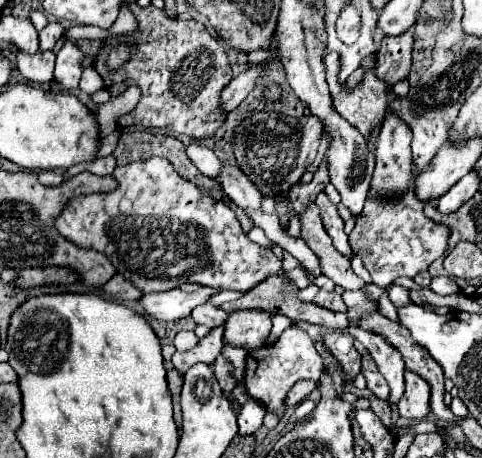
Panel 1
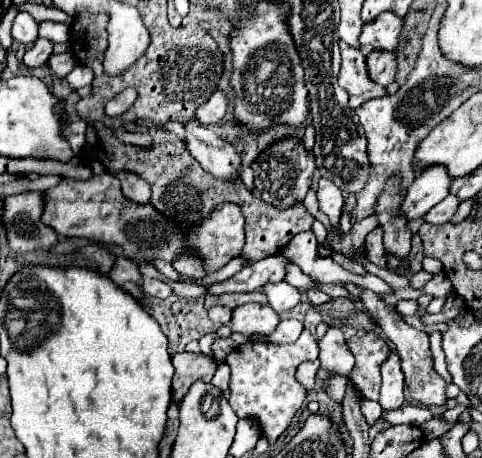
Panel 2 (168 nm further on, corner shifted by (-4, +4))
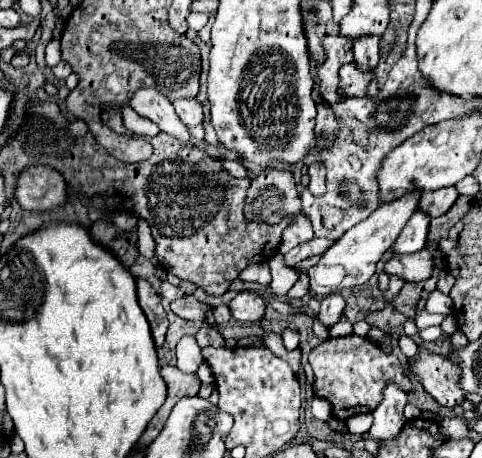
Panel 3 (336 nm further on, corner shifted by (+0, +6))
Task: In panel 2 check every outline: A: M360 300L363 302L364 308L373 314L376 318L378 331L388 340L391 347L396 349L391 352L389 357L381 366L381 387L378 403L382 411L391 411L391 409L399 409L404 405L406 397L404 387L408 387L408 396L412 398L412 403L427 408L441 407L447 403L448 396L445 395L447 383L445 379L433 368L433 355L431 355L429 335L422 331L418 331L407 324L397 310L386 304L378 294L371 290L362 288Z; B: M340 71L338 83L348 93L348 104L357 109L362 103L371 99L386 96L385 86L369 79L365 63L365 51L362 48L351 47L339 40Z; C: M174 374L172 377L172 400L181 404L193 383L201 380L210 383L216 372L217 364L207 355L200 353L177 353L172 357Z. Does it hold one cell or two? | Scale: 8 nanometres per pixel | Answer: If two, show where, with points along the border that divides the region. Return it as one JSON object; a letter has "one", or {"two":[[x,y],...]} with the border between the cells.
{"A":{"two":[[396,351],[400,361],[403,381],[406,385]]},"B":"one","C":"one"}

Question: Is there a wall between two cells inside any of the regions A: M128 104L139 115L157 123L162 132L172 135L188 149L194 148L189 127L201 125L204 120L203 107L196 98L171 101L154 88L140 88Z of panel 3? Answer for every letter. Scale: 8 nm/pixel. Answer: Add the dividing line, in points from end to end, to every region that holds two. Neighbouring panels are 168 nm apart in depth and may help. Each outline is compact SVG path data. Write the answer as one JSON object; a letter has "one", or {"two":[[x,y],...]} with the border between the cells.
{"A":{"two":[[172,101],[171,104],[177,116],[188,127]]}}

